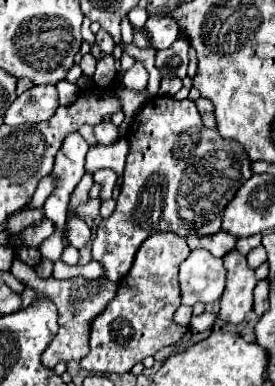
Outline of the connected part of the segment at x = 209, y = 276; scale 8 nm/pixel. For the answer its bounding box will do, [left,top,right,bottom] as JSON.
[179,250,225,306]

